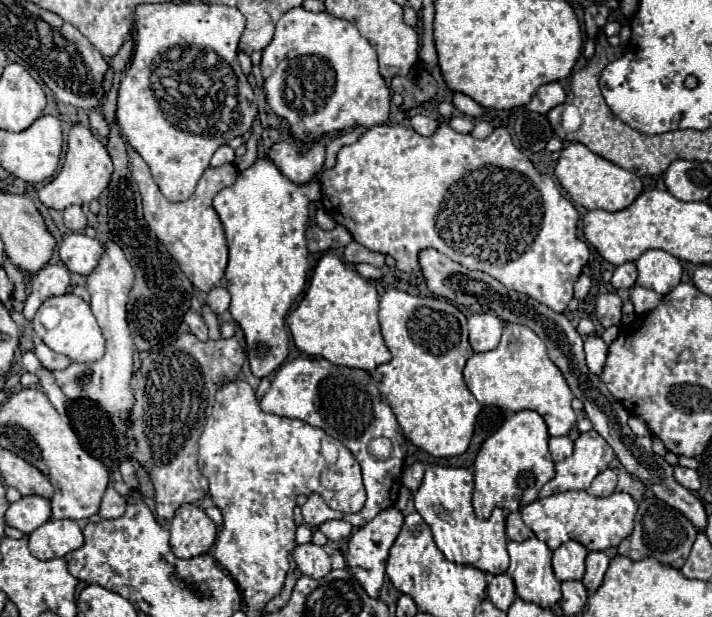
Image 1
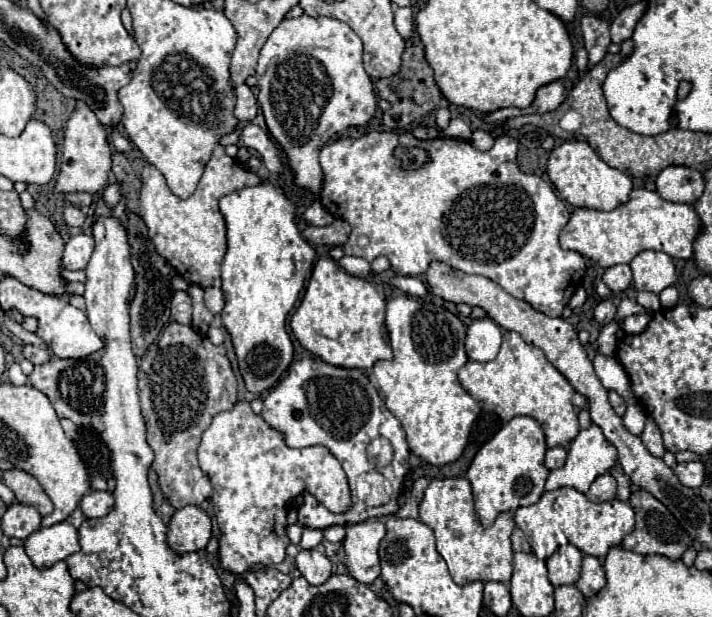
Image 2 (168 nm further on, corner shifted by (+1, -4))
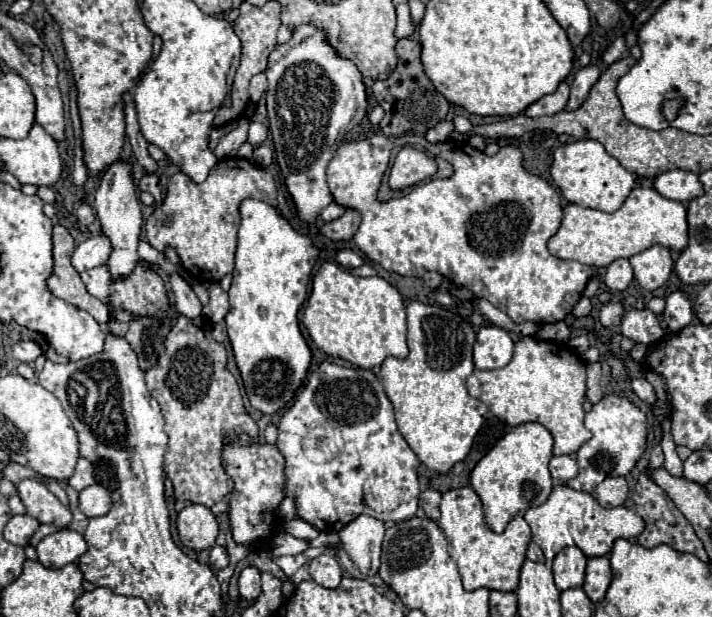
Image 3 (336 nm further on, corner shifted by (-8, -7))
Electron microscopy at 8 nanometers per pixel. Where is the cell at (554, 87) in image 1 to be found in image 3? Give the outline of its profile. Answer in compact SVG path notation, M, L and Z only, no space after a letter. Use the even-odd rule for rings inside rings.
M562 81L554 93L544 95L544 97L538 99L536 103L532 103L532 105L524 111L524 115L528 115L528 117L554 115L554 113L558 113L558 111L562 111L562 109L566 107L568 95L570 95L570 87L568 87L568 83Z

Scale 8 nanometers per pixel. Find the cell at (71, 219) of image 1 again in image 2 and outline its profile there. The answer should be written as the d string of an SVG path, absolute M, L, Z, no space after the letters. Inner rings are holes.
M71 204L63 210L63 218L65 218L65 224L71 226L71 228L81 228L83 222L85 222L83 210L77 208L77 206L71 206Z

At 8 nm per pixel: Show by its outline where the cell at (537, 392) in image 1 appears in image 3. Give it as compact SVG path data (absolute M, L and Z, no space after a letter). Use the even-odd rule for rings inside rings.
M522 337L514 345L514 357L506 367L494 371L474 369L466 385L470 397L482 401L504 423L512 427L528 421L544 425L554 437L554 455L572 455L578 451L578 447L582 447L590 439L590 431L584 427L584 409L582 409L582 403L586 401L586 365L568 345L540 341L536 337Z

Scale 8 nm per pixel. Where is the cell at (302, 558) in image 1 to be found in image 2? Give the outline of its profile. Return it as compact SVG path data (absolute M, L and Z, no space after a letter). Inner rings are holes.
M301 550L295 558L295 566L309 584L319 586L331 576L331 562L325 554L317 550Z

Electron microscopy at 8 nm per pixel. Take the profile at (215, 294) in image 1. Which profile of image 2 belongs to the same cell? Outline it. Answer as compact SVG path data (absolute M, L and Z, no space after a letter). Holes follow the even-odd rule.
M207 288L205 290L205 304L213 314L219 314L223 310L223 304L225 304L223 292L217 288Z

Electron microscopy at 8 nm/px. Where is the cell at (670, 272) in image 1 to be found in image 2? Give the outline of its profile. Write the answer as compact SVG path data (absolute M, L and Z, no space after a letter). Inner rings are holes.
M655 250L641 252L631 260L629 266L633 270L633 286L637 290L659 294L661 290L677 282L675 264L671 256L665 252L655 252Z

